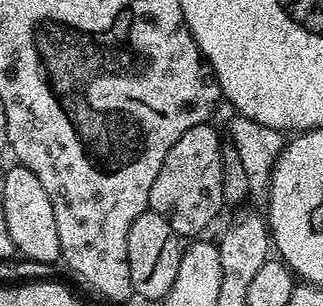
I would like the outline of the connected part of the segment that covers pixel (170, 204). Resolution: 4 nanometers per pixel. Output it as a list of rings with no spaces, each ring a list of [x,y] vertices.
[[[209,123],[196,125],[191,127],[191,131],[186,131],[179,139],[179,143],[175,143],[171,151],[167,151],[167,159],[163,159],[163,167],[159,167],[159,175],[155,175],[155,183],[151,183],[149,209],[163,215],[163,219],[171,223],[171,231],[175,231],[182,239],[193,239],[204,234],[201,232],[220,215],[221,209],[226,208],[223,195],[223,163],[221,162],[223,137],[221,138],[211,126],[212,124]]]

